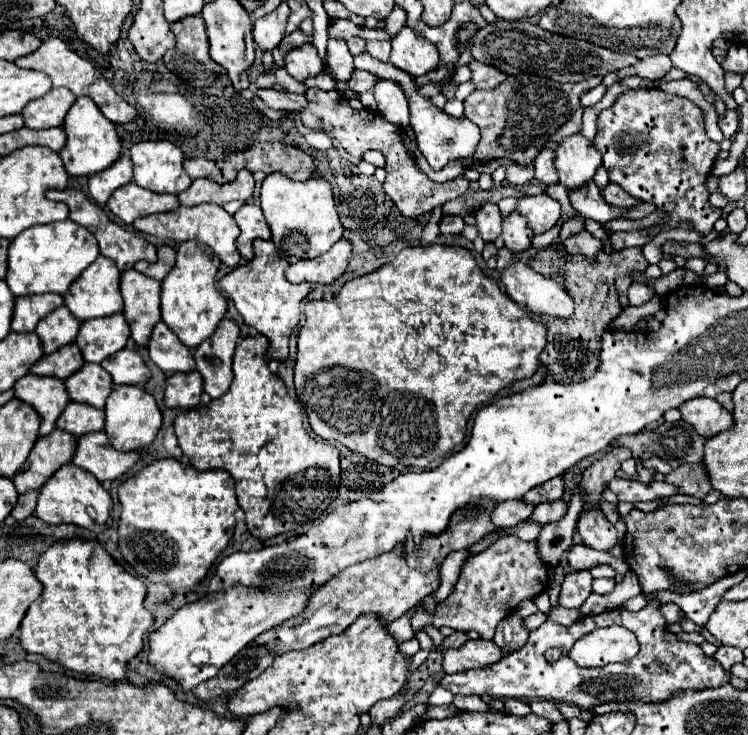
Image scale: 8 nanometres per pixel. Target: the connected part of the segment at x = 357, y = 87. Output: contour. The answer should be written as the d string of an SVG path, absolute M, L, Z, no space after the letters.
M356 70L356 72L352 72L352 76L350 76L350 80L348 80L348 86L350 86L354 92L362 94L364 90L372 90L372 88L376 86L376 80L378 80L378 78L376 78L374 74Z

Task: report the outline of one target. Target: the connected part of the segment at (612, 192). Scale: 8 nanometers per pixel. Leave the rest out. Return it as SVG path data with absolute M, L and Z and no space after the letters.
M608 184L608 186L604 186L604 188L600 190L600 194L604 196L604 200L608 200L608 204L618 206L618 208L632 208L632 206L640 204L636 198L628 196L628 194L626 194L620 186L616 186L616 184Z

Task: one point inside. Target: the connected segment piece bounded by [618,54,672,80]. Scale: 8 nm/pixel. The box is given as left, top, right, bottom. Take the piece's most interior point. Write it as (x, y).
(656, 67)

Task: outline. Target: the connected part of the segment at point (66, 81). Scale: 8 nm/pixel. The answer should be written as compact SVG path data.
M52 36L52 38L44 40L42 46L40 46L36 52L32 52L32 54L16 60L16 66L18 66L18 68L28 68L28 70L46 72L46 74L50 76L50 80L52 80L54 86L64 86L64 88L72 90L74 96L90 96L90 98L96 102L96 106L100 108L100 112L102 112L110 122L114 122L114 124L126 124L126 122L130 122L130 120L136 116L136 108L130 106L126 100L122 100L122 98L114 92L114 88L110 86L110 82L108 82L88 60L80 58L74 50L70 50L68 44L66 44L64 40L60 40L60 38L54 38L54 36Z

